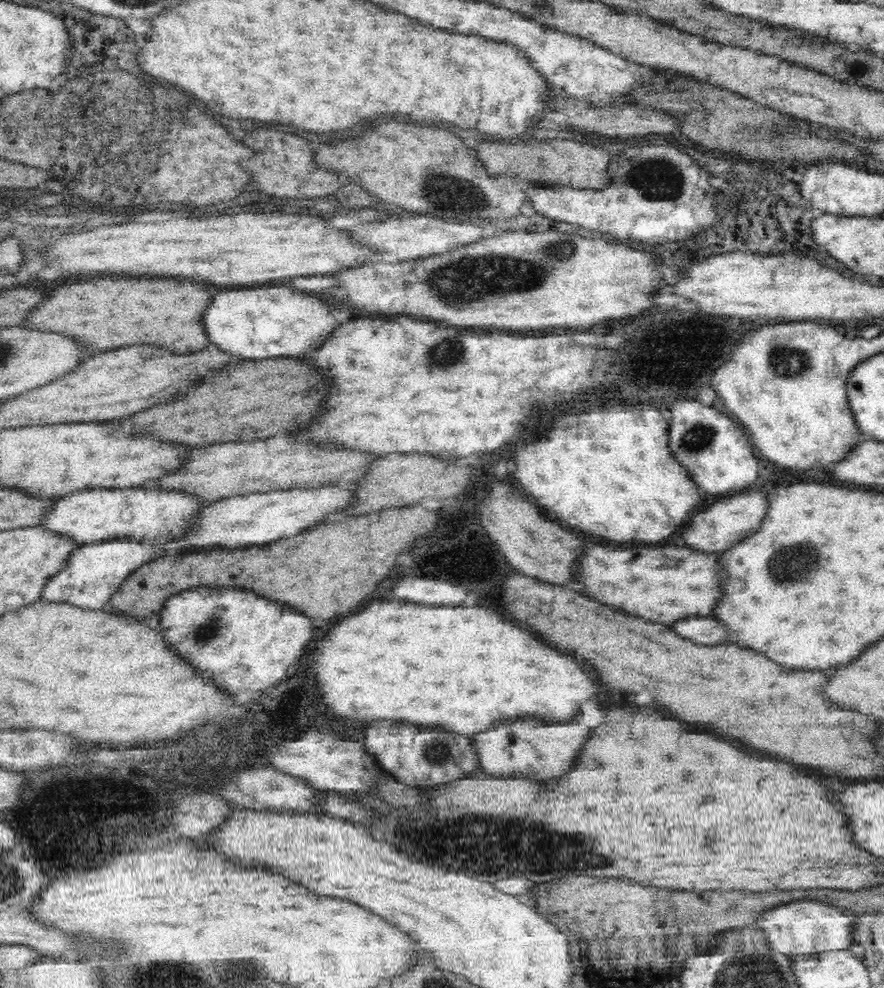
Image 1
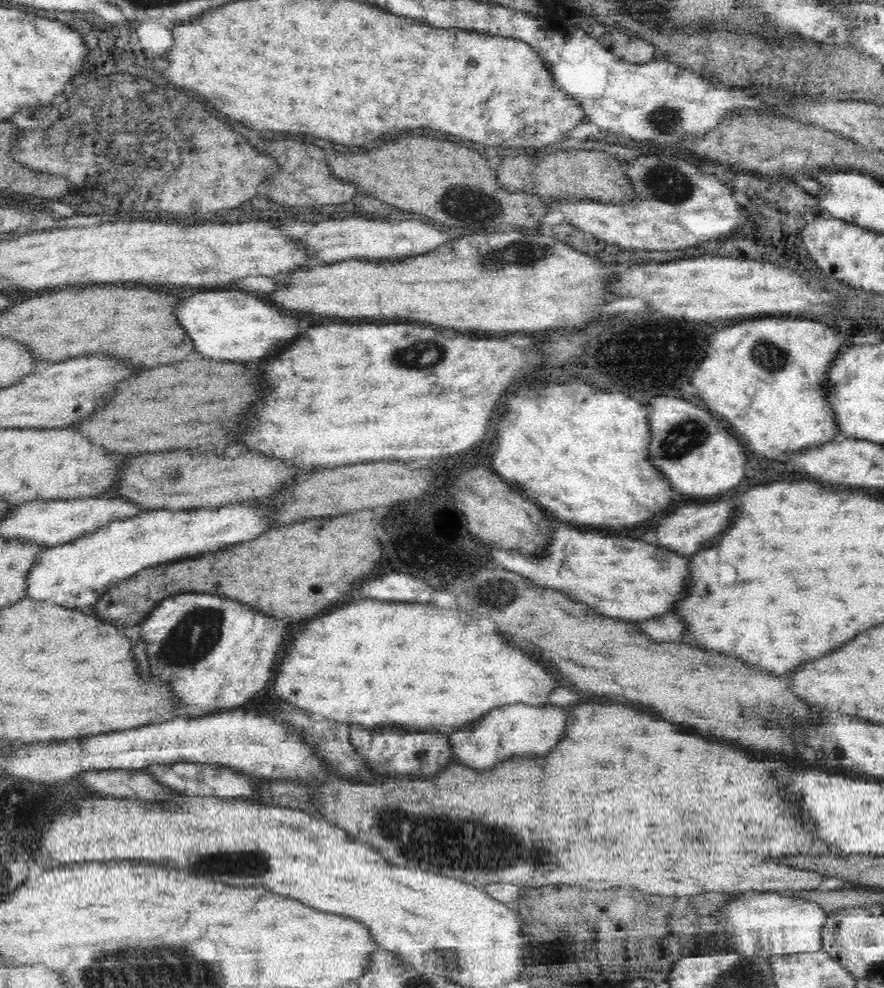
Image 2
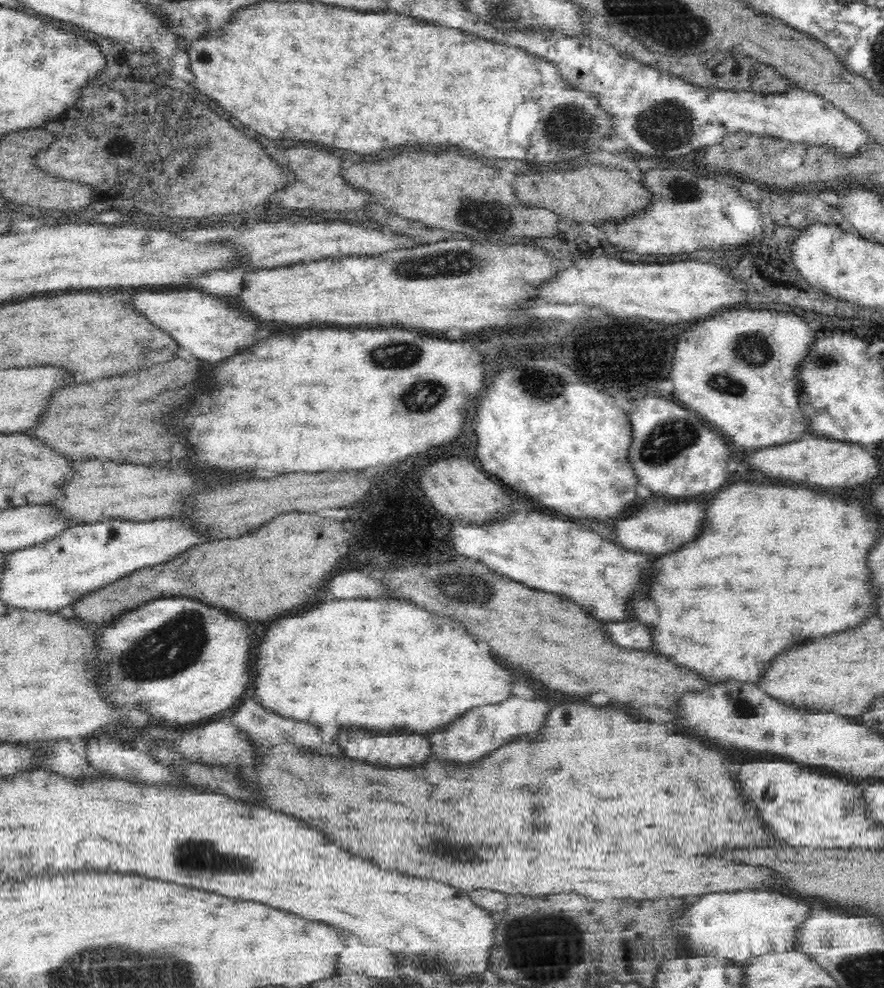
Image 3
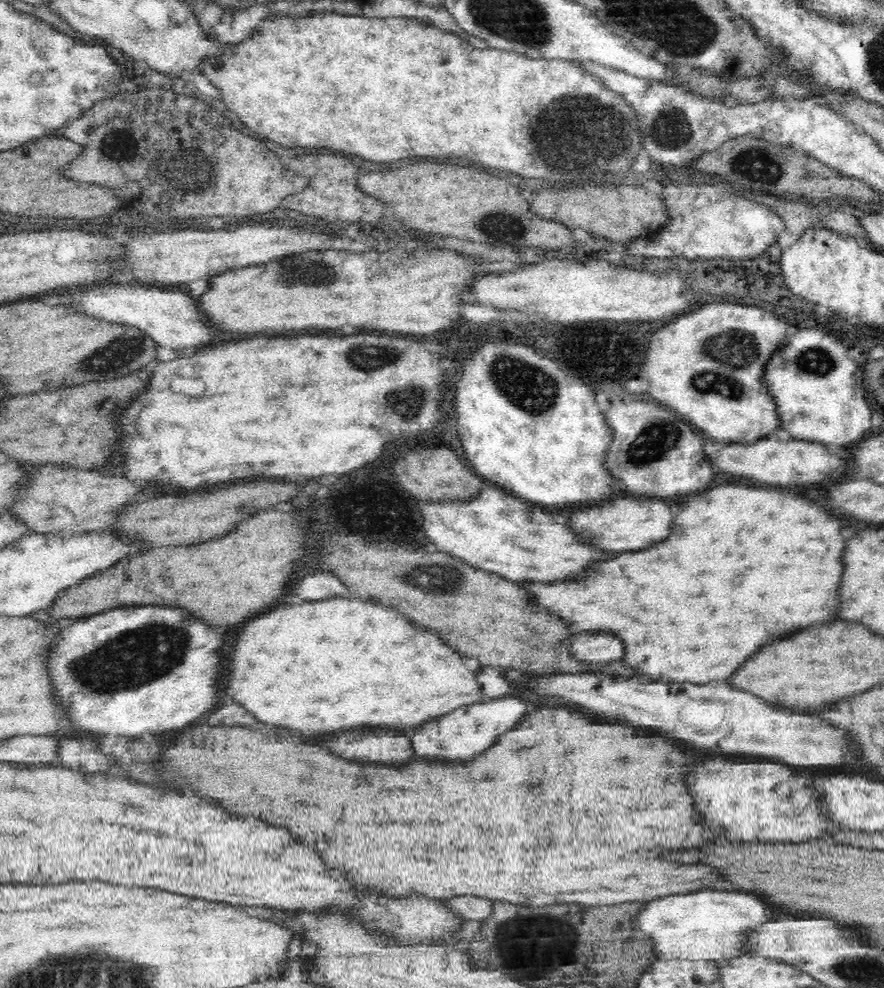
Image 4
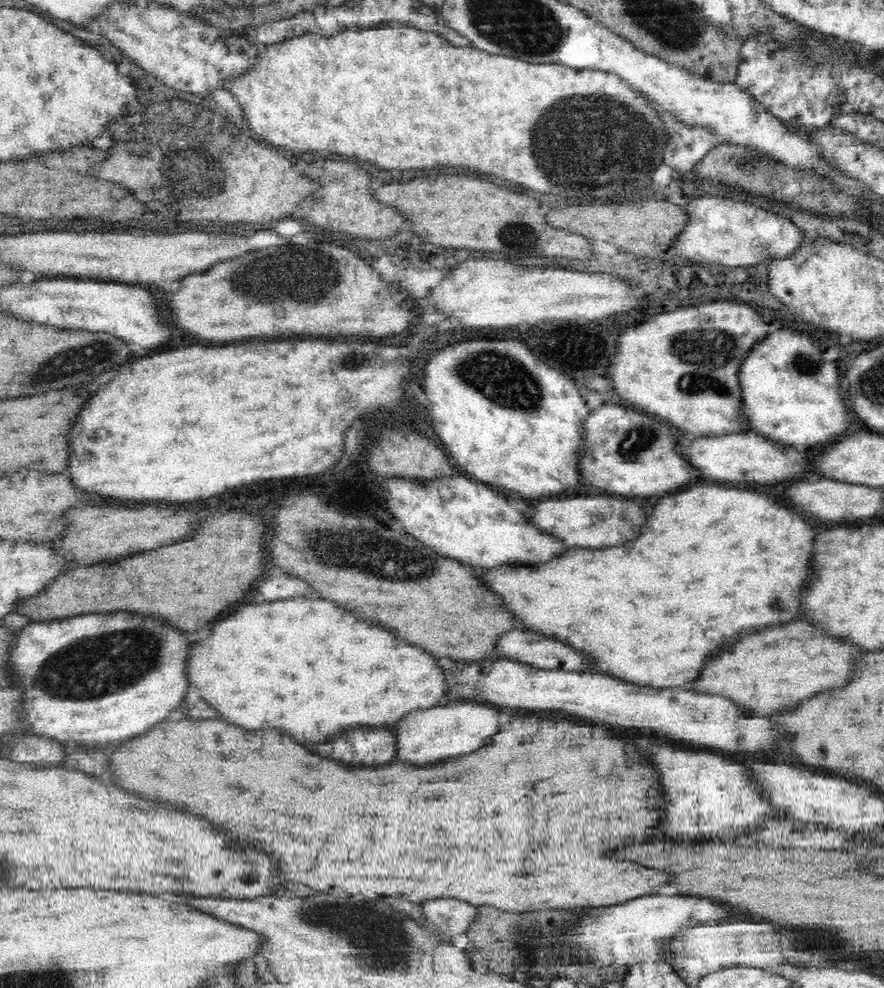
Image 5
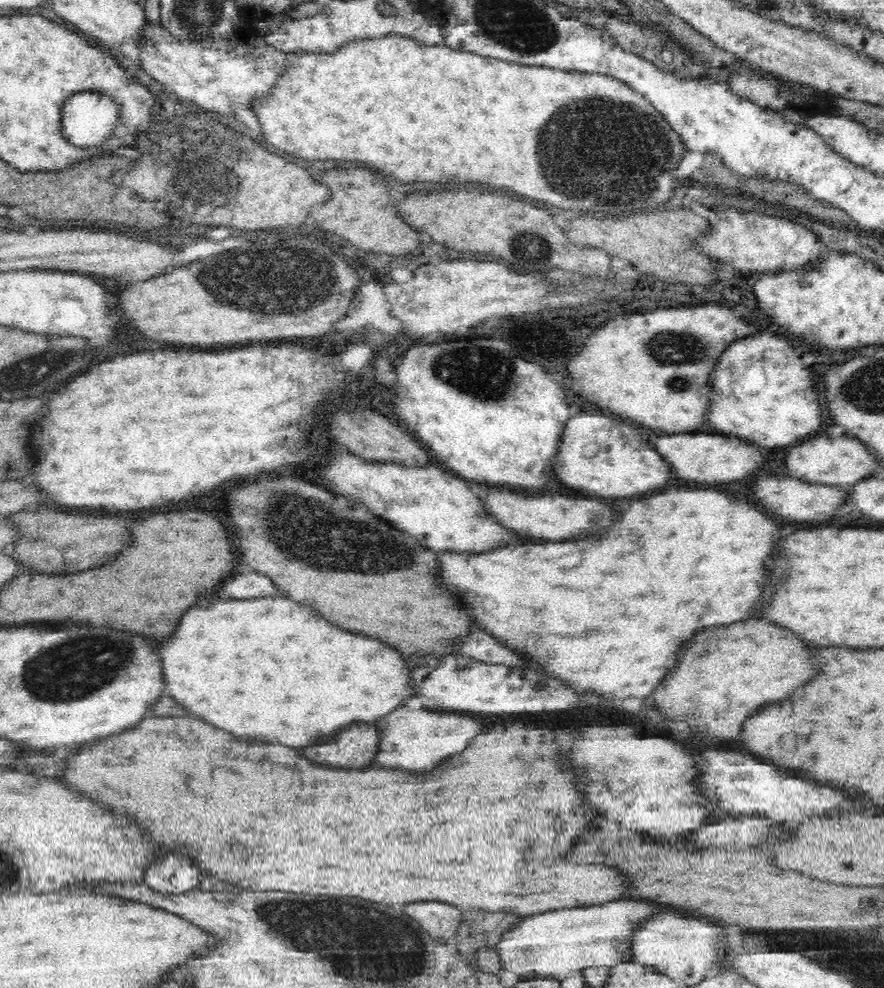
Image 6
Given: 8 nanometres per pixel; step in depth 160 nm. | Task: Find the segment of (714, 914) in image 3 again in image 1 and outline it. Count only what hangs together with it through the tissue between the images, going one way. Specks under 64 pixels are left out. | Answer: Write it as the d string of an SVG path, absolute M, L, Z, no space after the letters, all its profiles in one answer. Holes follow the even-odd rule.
M802 900L791 902L766 912L754 925L764 929L769 948L786 955L813 955L814 953L848 950L856 946L856 922L859 914L838 908L834 904Z

